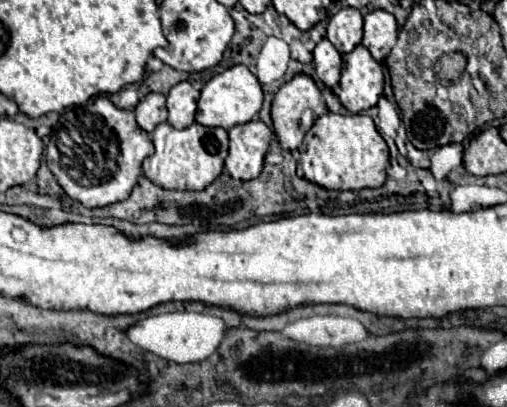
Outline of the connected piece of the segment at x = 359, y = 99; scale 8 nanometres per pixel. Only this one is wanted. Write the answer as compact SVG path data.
M365 46L343 54L343 72L337 96L349 112L369 110L383 94L383 70Z

